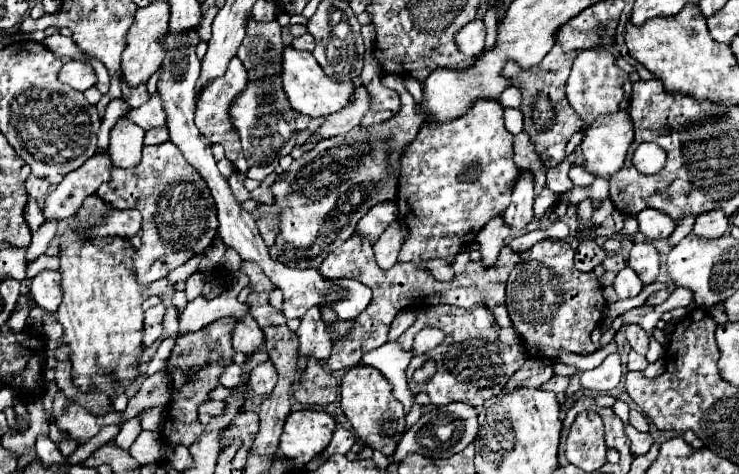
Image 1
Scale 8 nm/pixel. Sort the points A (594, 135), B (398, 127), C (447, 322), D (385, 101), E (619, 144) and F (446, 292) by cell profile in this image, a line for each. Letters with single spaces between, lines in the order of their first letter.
A E
B
C
D
F

